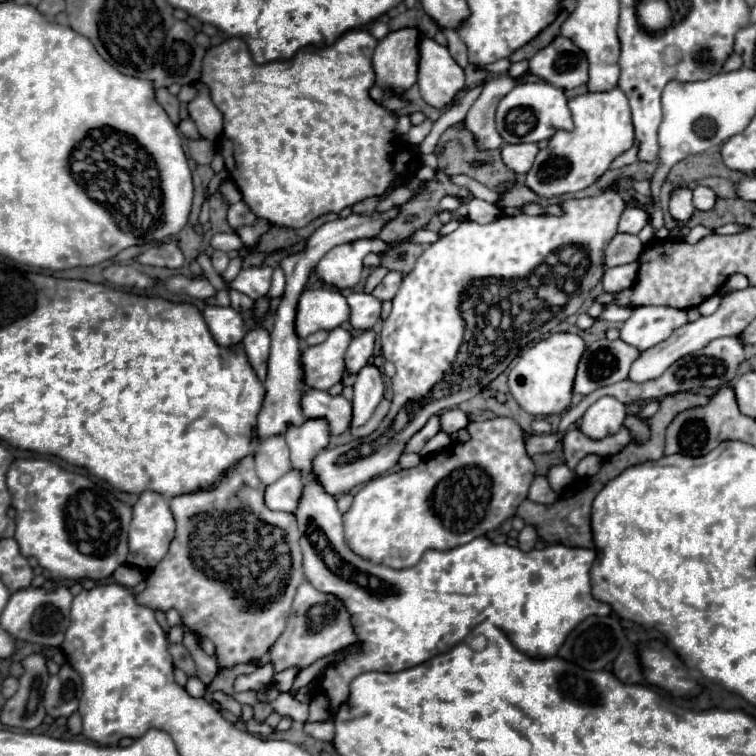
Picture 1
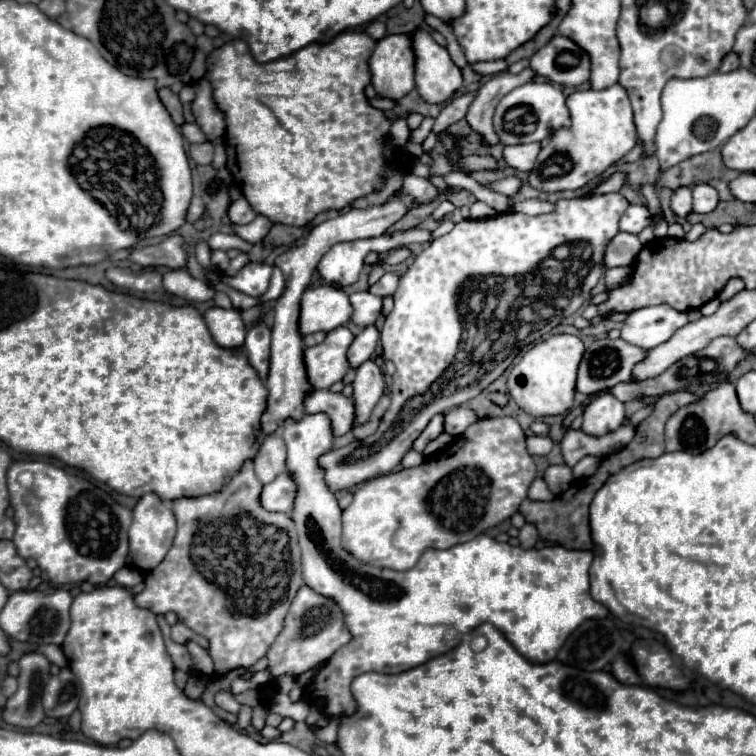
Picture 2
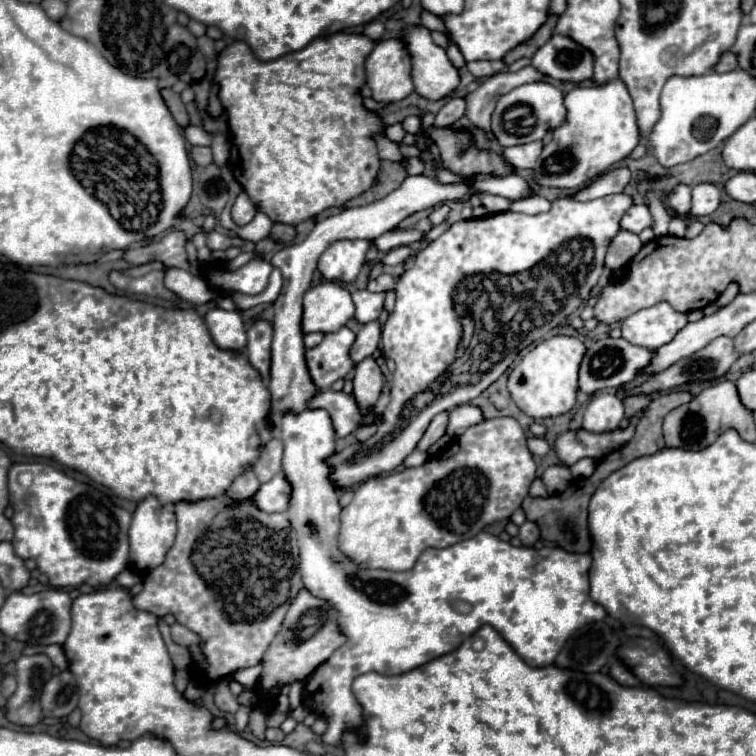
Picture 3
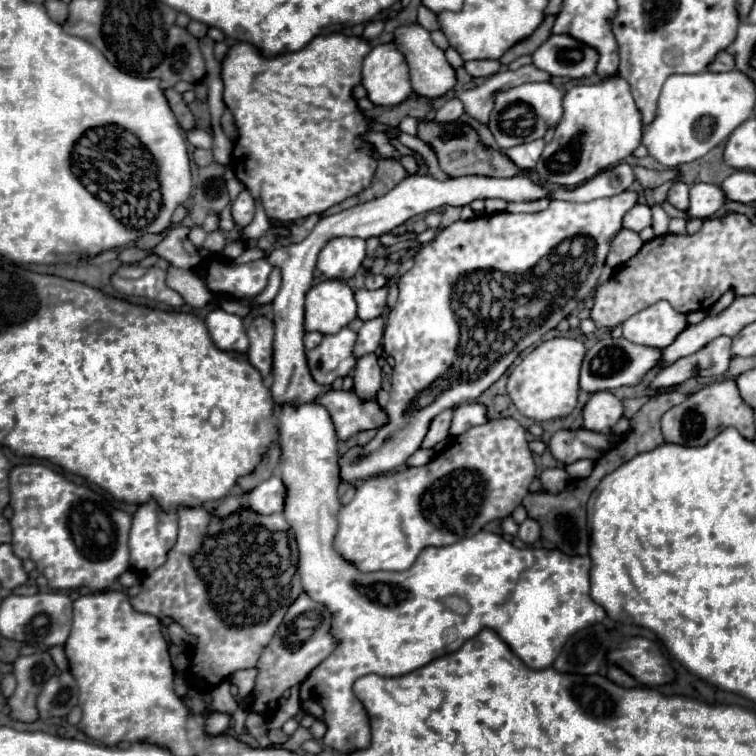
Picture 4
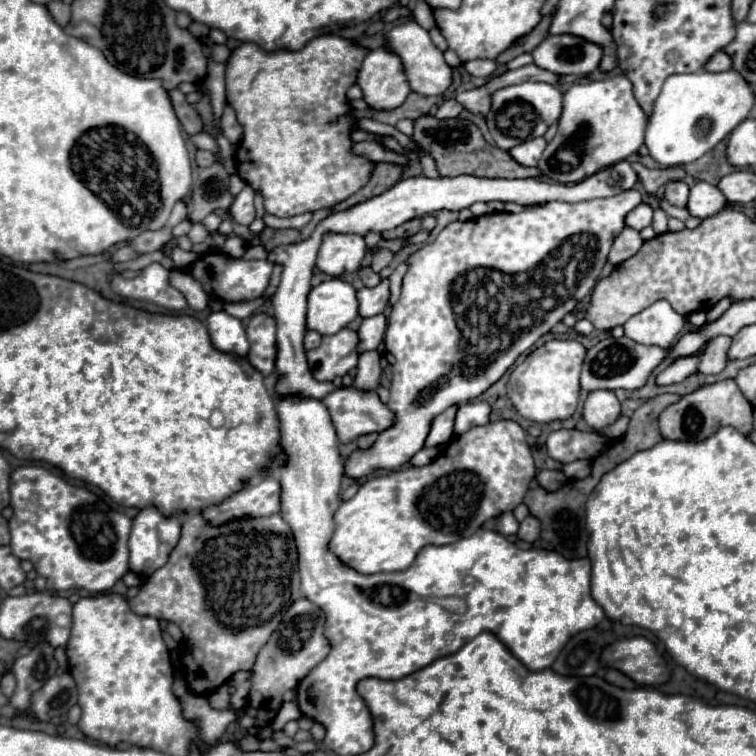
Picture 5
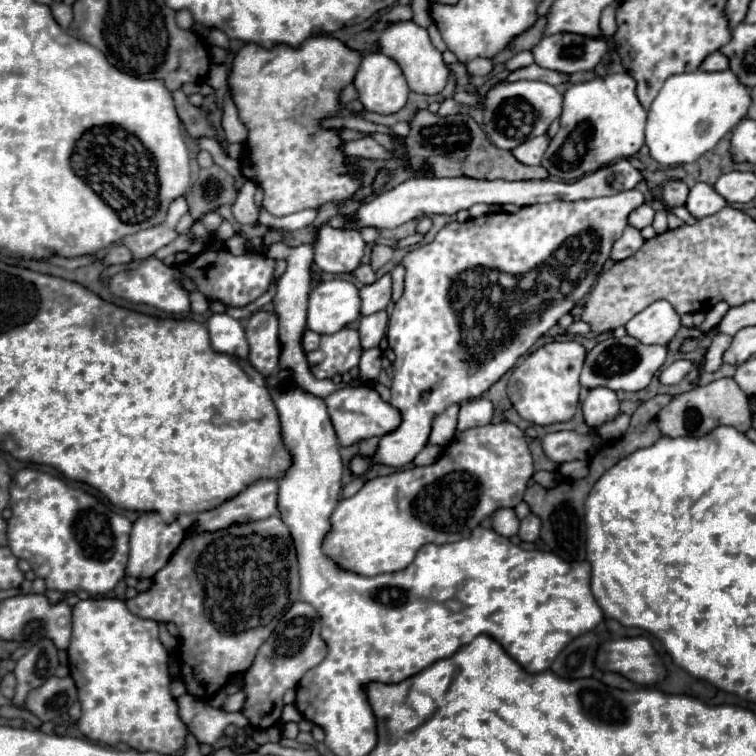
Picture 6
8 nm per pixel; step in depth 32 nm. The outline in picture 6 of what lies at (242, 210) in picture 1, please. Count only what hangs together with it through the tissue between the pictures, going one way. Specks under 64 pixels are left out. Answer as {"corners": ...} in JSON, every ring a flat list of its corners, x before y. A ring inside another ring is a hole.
{"corners":[[246,182,242,186,236,202,232,204,232,214,234,214,234,220,238,224,254,224,258,220,258,210,256,210,256,204,254,204,258,192,263,192,263,190,259,187,256,193,256,186,252,182]]}

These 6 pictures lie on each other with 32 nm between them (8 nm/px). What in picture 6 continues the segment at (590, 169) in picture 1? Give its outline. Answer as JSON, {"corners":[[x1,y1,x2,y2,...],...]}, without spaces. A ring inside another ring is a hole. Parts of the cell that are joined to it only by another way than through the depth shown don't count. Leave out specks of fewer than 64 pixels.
{"corners":[[620,72,574,84,566,90,560,130,550,140,550,146,540,162,540,166,548,170,550,178,574,182,602,166,634,156,642,148,646,110,640,106,634,88,634,80,626,72]]}

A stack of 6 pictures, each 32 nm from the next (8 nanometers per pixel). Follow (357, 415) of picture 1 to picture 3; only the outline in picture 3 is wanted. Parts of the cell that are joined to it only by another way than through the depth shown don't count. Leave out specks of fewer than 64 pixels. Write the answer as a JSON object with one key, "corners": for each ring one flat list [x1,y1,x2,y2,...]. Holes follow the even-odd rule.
{"corners":[[366,358,360,364,356,364,356,376,352,382,354,382,354,398,360,408,360,414,366,416,384,388,384,376,378,364,374,362,374,358]]}

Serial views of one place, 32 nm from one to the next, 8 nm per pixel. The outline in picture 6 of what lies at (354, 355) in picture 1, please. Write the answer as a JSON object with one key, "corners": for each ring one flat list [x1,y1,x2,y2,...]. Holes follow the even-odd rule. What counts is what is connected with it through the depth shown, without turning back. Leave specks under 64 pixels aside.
{"corners":[[384,310,372,316,362,316,360,328,358,328,362,350,376,348,386,334,386,326,388,326,388,314]]}

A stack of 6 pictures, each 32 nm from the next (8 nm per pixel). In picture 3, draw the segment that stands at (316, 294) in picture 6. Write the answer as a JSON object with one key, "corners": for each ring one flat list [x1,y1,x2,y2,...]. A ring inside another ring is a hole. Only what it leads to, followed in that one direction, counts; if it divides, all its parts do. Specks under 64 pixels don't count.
{"corners":[[322,282,304,294,302,332,334,332,354,316,354,304,346,286]]}

